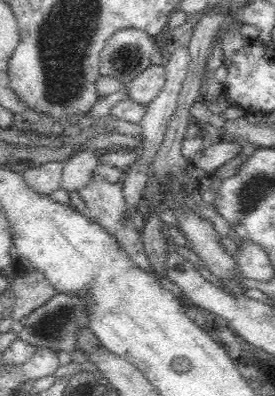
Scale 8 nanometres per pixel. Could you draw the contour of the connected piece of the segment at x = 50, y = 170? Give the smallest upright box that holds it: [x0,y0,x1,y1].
[19,162,65,198]

